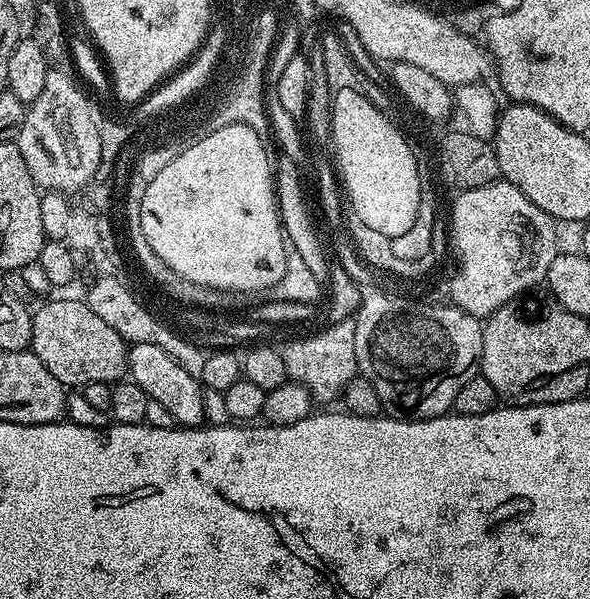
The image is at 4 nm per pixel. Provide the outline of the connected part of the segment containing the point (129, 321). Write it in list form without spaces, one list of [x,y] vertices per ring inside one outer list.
[[[99,276],[98,281],[89,289],[88,295],[85,294],[84,300],[90,310],[95,311],[96,315],[103,319],[104,323],[112,327],[127,344],[134,343],[151,343],[156,347],[162,347],[172,359],[176,359],[180,363],[184,371],[193,378],[201,380],[204,369],[204,359],[206,353],[203,348],[187,342],[184,338],[176,339],[172,337],[164,327],[160,327],[156,321],[152,321],[136,303],[134,299],[126,293],[125,287],[120,283],[117,276]]]

